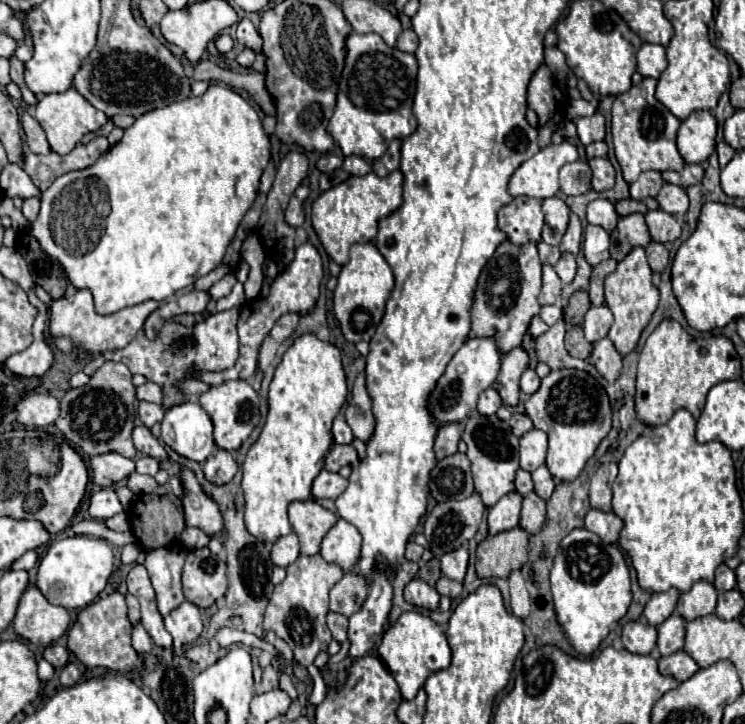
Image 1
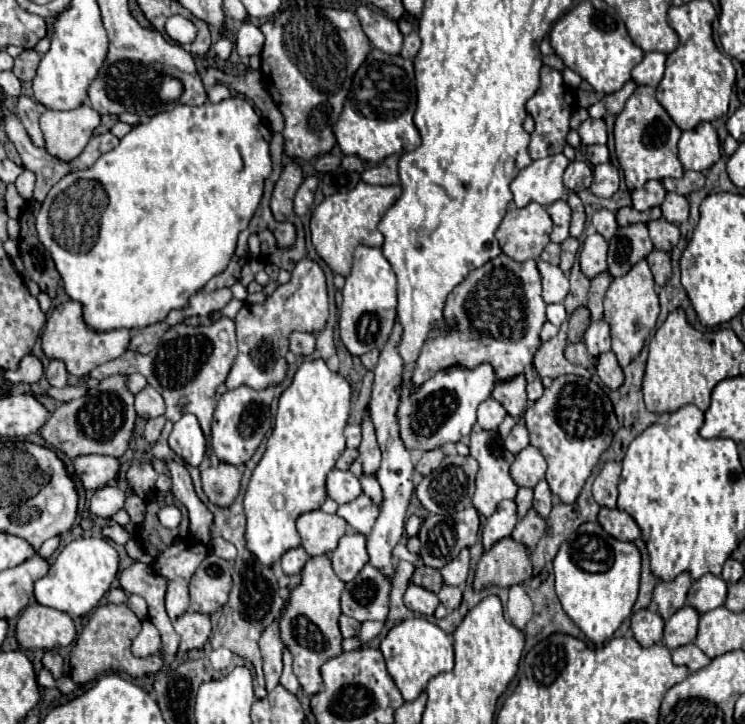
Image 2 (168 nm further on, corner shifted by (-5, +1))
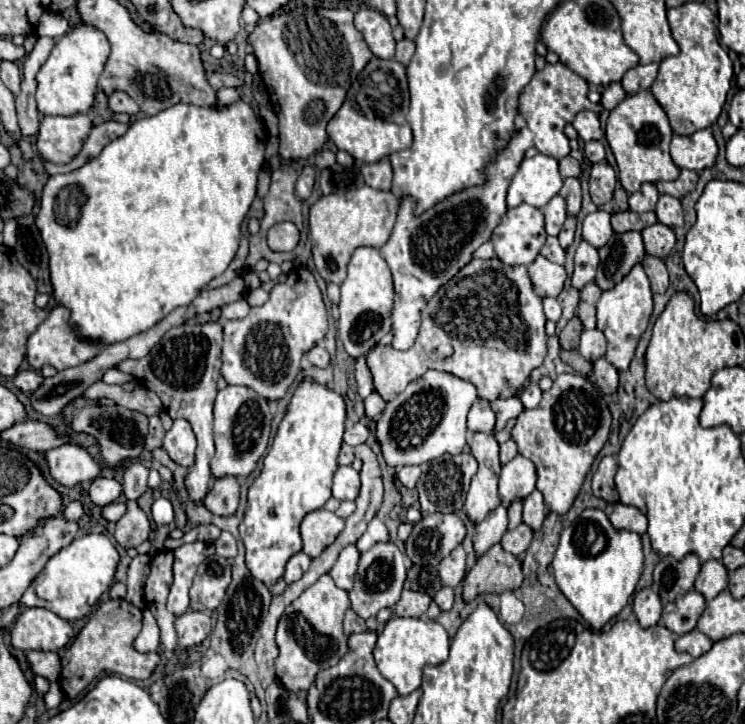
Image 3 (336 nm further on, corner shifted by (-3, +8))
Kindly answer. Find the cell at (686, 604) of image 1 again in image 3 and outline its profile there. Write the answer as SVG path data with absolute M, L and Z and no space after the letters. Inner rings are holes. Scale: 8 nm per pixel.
M707 560L701 566L701 572L695 580L695 590L705 596L705 600L713 600L719 592L727 588L727 568L721 560Z

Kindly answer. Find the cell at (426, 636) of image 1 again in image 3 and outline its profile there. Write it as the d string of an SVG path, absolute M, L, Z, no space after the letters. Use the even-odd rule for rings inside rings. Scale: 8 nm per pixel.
M391 618L377 638L373 658L379 672L393 682L401 696L411 694L421 686L423 668L427 664L437 666L449 656L449 634L441 624L429 618Z

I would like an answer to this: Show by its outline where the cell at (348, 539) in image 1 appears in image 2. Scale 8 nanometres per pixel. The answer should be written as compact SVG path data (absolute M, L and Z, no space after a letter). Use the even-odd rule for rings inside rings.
M347 531L341 539L337 549L331 553L333 569L339 579L345 583L351 581L369 561L367 555L367 539L359 531Z

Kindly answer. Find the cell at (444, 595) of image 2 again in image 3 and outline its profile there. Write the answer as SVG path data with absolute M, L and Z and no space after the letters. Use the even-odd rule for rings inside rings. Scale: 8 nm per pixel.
M443 586L443 588L435 594L433 600L437 602L437 606L439 606L443 612L445 612L445 610L451 610L451 606L453 606L453 588Z

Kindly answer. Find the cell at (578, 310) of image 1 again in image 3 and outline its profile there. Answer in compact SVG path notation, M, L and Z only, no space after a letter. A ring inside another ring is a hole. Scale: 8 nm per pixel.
M575 316L567 322L567 326L561 330L559 334L559 342L561 342L561 348L563 350L577 350L579 348L579 336L583 332L583 326L581 326L581 320Z

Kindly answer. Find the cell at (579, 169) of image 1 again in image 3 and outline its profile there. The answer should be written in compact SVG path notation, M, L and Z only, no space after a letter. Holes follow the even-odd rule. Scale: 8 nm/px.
M565 156L565 158L561 158L561 160L559 160L559 172L561 172L561 176L563 176L563 178L567 178L567 176L577 178L577 176L581 174L581 168L579 168L579 162L577 162L575 158Z

